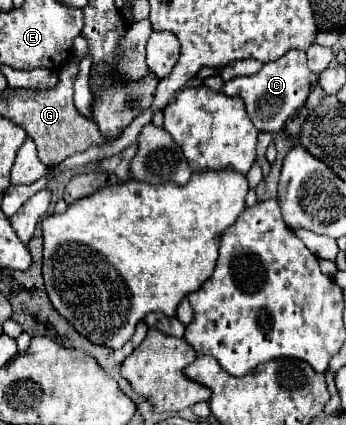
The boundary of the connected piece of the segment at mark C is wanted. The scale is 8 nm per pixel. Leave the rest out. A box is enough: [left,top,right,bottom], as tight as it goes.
[223,50,309,132]

